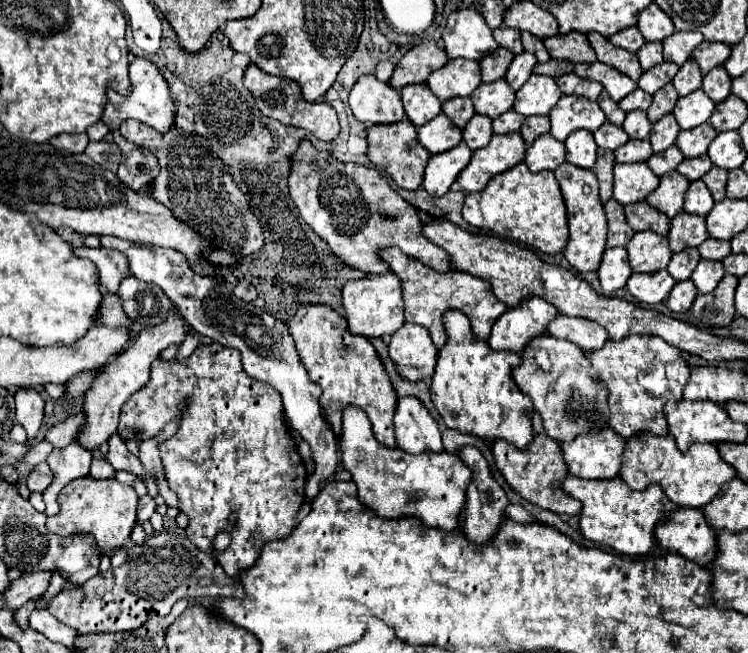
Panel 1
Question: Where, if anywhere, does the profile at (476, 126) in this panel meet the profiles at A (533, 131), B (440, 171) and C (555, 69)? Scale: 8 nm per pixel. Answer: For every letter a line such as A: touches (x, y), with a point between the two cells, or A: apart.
A: apart
B: touches (468, 146)
C: apart

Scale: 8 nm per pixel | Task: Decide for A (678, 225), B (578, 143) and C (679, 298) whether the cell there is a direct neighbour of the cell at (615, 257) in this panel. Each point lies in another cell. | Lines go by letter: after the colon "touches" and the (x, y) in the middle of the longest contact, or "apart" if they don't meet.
A: apart
B: apart
C: apart

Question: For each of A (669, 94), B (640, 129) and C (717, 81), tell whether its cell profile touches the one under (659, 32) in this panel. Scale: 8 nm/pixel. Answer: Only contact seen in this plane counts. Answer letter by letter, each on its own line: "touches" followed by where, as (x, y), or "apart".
A: apart
B: apart
C: apart

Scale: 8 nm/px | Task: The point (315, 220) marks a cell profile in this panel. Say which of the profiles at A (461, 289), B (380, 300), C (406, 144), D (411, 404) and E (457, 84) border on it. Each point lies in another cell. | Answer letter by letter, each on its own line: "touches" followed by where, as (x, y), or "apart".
A: touches (410, 256)
B: touches (378, 274)
C: touches (381, 172)
D: apart
E: apart

